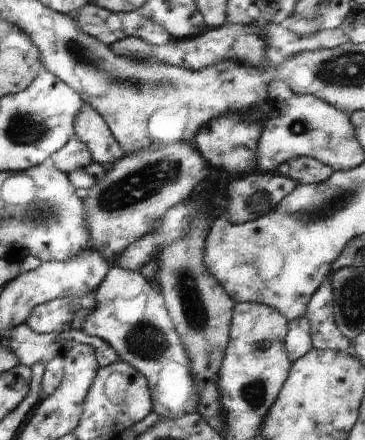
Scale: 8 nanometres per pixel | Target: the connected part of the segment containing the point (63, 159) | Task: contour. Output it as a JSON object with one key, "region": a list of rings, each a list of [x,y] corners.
{"region":[[[74,135],[70,141],[51,155],[54,167],[62,170],[65,174],[88,167],[93,161],[91,151],[86,144]]]}

